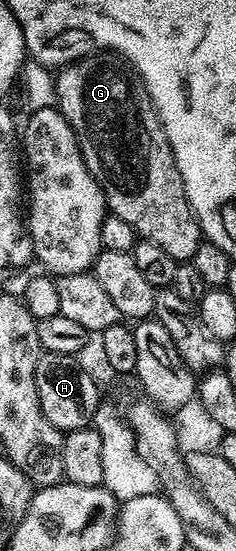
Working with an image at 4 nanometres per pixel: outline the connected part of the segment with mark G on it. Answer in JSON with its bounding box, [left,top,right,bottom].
[54,52,201,263]

